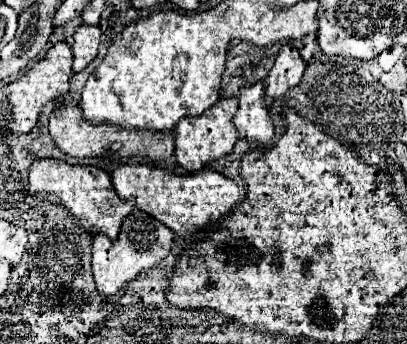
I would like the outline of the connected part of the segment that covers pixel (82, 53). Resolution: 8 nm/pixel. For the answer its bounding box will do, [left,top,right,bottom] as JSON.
[72,26,100,72]

